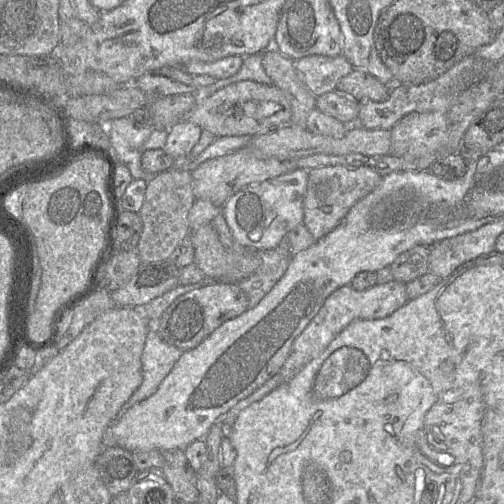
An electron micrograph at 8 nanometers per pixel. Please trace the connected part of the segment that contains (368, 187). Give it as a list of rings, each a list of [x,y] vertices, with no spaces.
[[[335,165],[308,171],[307,189],[303,201],[303,224],[316,240],[337,227],[351,207],[371,193],[380,184],[383,177],[368,166],[348,168]]]

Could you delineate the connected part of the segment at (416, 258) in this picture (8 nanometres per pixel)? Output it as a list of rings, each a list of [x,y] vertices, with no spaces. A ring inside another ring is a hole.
[[[415,246],[402,253],[389,266],[394,280],[407,284],[415,278],[429,272],[430,247]]]

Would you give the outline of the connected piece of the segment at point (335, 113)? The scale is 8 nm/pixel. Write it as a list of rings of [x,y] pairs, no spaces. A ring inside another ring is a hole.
[[[337,90],[324,93],[316,98],[316,109],[348,125],[355,125],[360,103]]]

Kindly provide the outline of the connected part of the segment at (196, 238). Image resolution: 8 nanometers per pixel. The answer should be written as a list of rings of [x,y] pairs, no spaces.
[[[211,224],[192,230],[190,239],[195,249],[195,263],[213,280],[238,283],[260,267],[260,249],[245,247],[245,252],[227,252]]]

